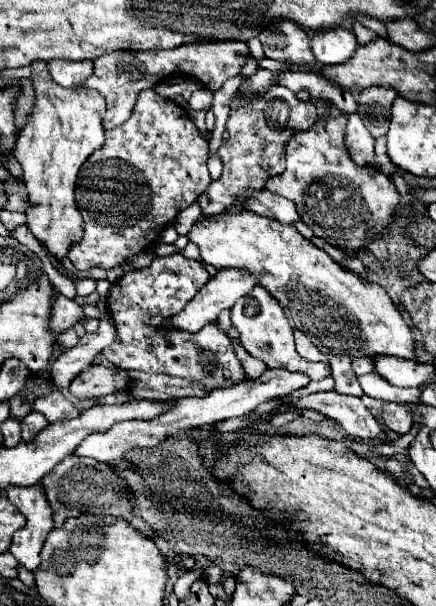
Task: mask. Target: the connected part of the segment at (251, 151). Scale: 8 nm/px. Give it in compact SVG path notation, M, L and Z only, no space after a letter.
M270 88L266 94L252 100L238 100L226 122L224 142L218 150L224 170L222 176L210 184L210 190L198 198L204 216L222 214L228 210L240 192L260 192L268 178L282 174L286 164L286 146L294 132L310 128L318 120L316 106L308 100L298 100L288 88Z

